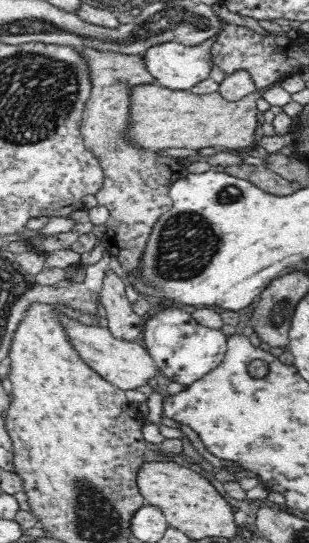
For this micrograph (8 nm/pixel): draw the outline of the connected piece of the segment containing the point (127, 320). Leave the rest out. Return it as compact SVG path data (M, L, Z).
M111 269L106 271L100 301L106 311L107 328L111 336L116 340L134 342L142 331L144 316L133 312L121 279Z

